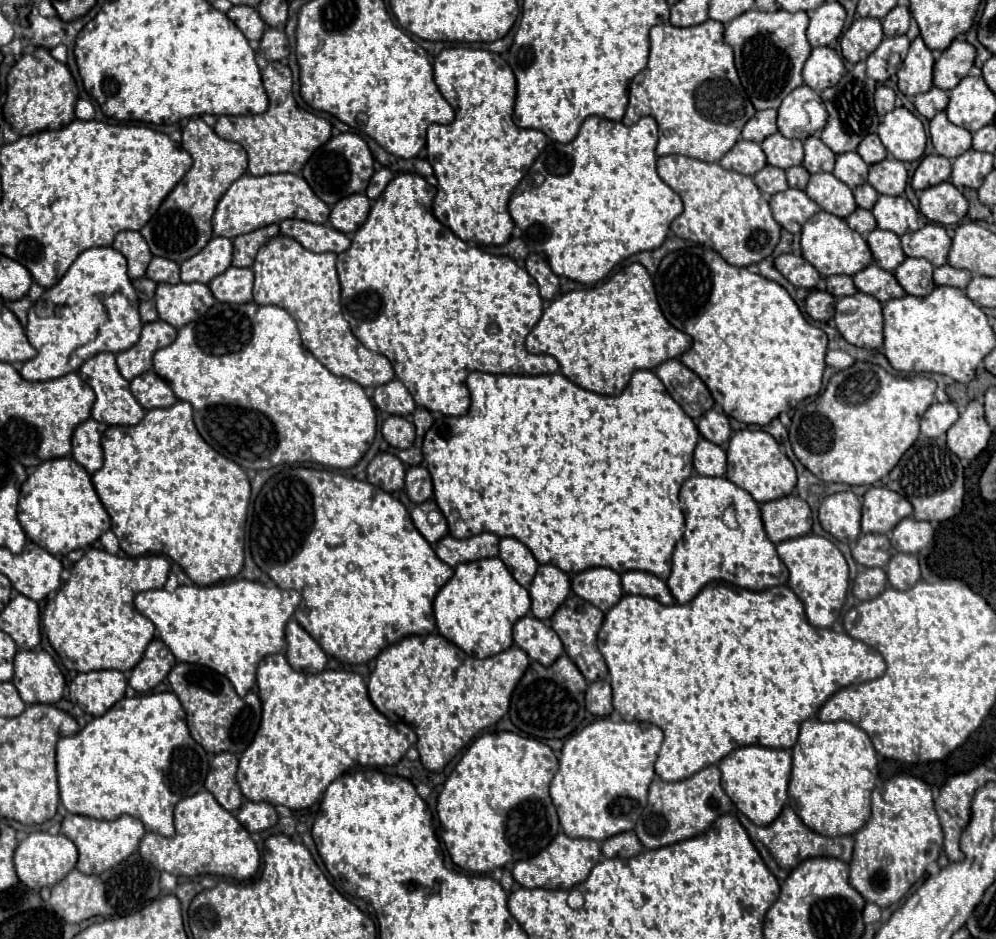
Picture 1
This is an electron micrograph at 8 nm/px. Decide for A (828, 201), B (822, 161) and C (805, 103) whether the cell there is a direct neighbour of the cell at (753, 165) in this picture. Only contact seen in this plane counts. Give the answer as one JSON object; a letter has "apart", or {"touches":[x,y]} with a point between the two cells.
{"A":"apart","B":"apart","C":"apart"}

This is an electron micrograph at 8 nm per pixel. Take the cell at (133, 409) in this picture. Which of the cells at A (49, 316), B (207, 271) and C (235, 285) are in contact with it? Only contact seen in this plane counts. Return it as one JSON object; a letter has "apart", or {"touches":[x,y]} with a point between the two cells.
{"A":{"touches":[95,355]},"B":"apart","C":"apart"}

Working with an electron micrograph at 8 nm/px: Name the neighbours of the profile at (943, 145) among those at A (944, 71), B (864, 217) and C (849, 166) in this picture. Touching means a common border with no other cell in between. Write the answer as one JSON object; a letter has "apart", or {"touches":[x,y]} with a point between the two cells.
{"A":"apart","B":"apart","C":"apart"}

